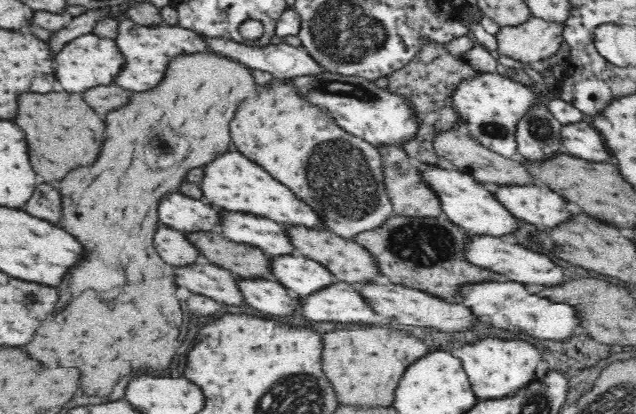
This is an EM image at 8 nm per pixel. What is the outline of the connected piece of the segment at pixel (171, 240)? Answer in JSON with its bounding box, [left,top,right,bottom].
[155,225,203,268]

